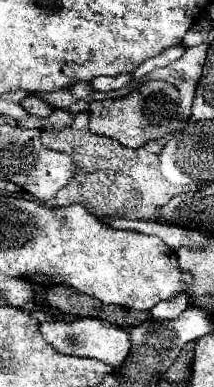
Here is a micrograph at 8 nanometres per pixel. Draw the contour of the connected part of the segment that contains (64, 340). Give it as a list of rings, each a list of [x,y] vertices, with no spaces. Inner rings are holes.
[[[77,318],[73,322],[63,322],[63,320],[49,320],[41,322],[39,330],[47,342],[51,342],[61,354],[71,354],[71,356],[83,356],[83,358],[97,358],[113,368],[119,368],[129,354],[129,332],[115,326],[107,324],[103,320],[91,320],[91,318]]]

